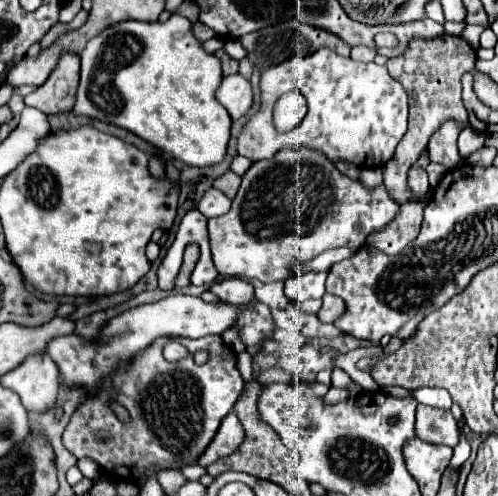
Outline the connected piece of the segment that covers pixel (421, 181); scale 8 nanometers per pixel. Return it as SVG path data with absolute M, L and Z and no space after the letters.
M412 168L408 172L408 186L414 194L424 194L428 192L428 174L426 170L420 170L420 168Z

